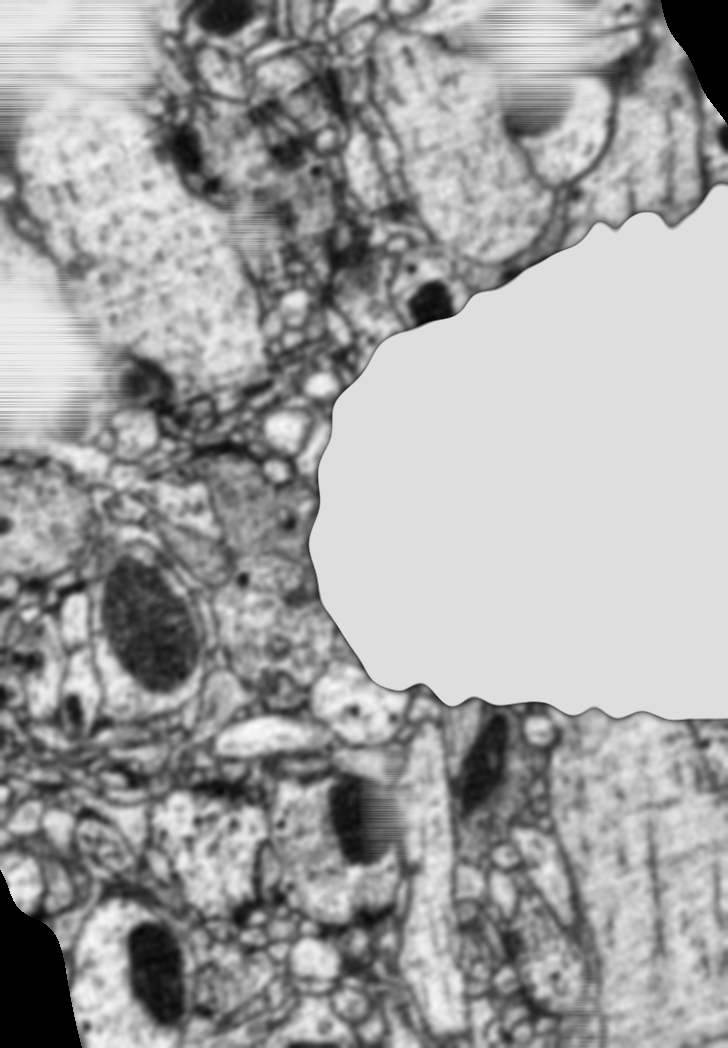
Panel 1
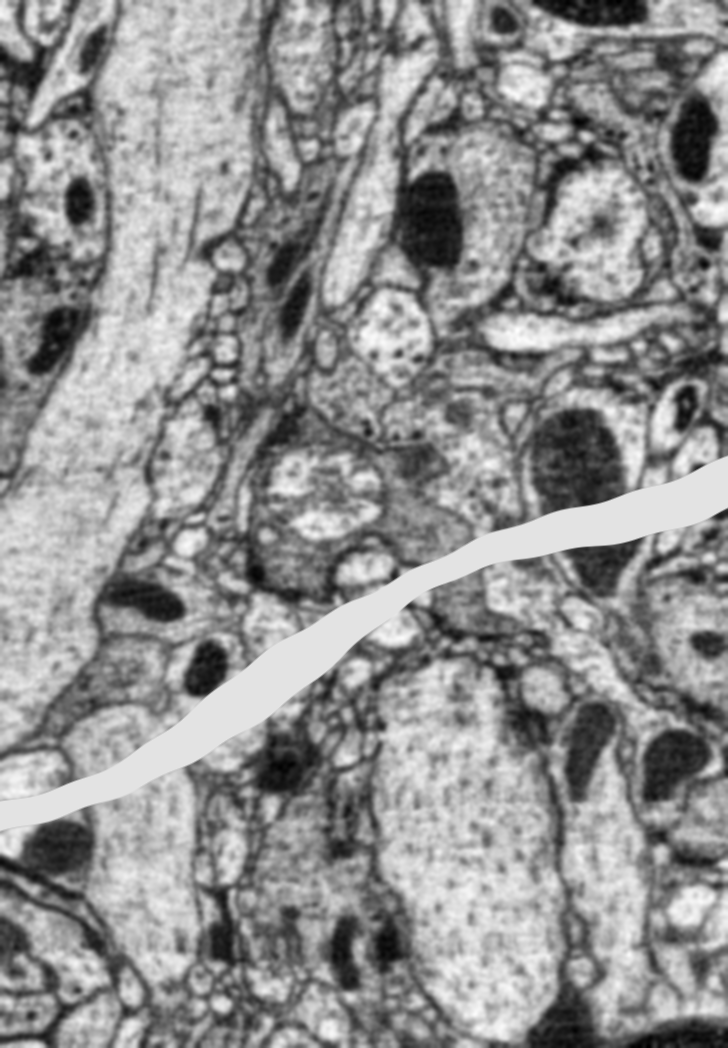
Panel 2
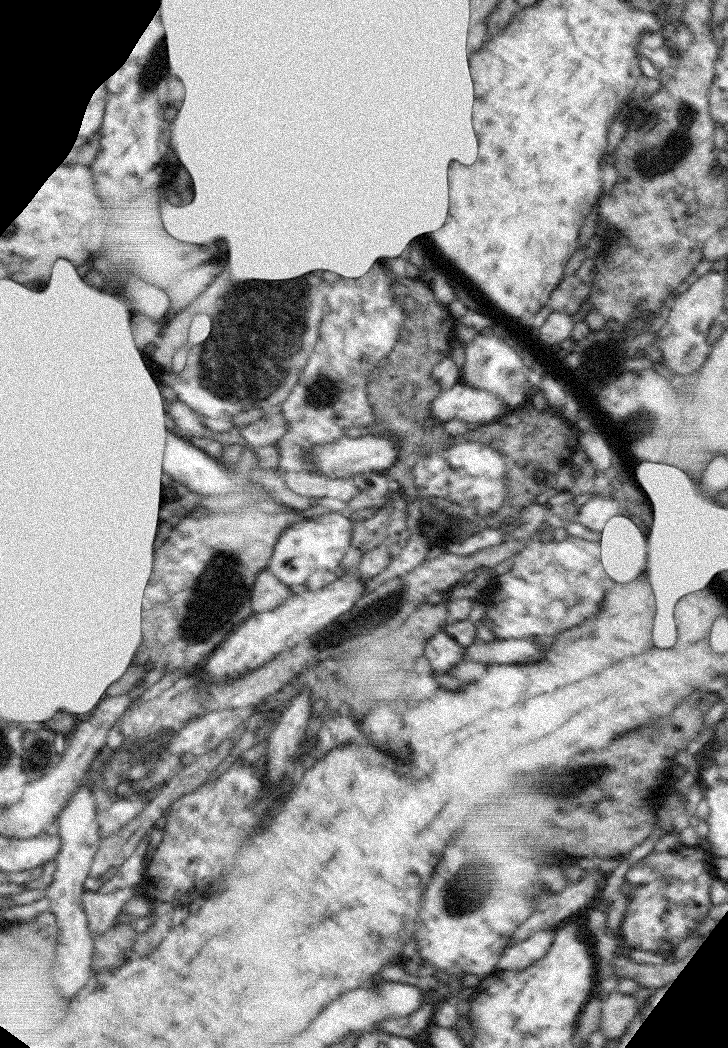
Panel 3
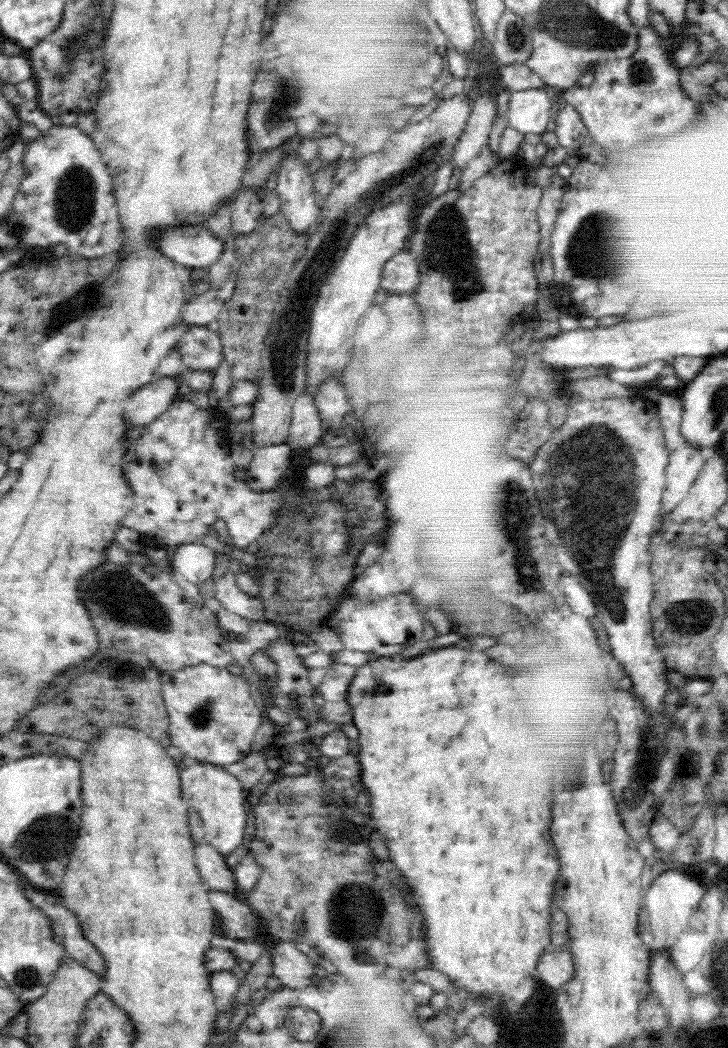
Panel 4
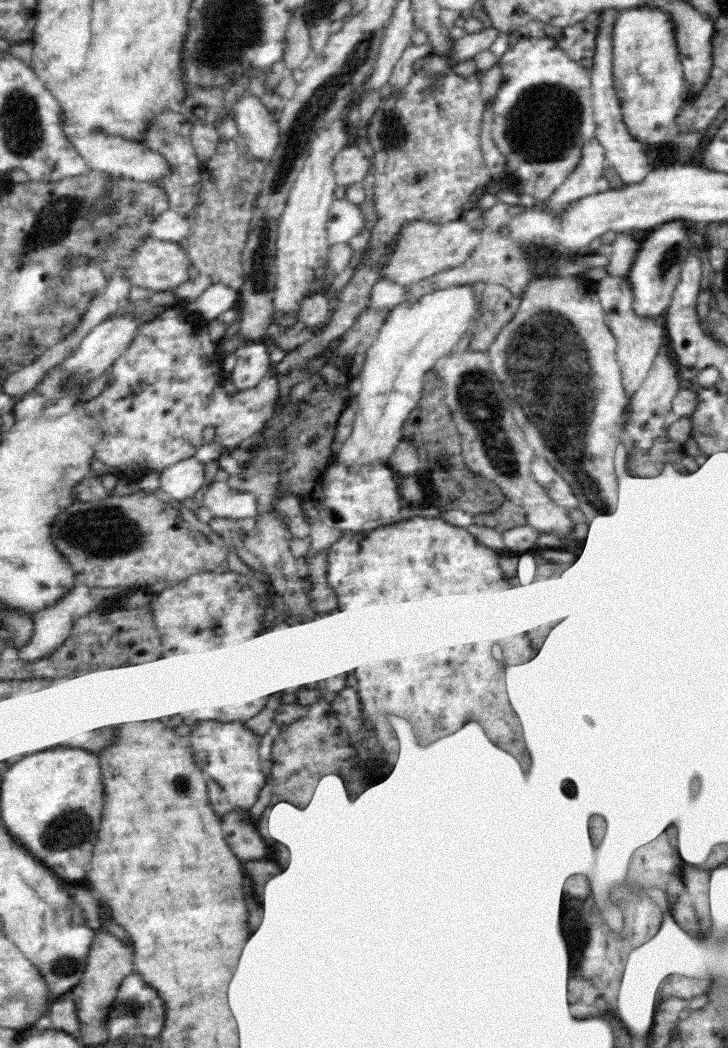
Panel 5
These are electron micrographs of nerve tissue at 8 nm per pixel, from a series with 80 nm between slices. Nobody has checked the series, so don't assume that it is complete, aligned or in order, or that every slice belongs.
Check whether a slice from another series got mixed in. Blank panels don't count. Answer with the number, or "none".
none

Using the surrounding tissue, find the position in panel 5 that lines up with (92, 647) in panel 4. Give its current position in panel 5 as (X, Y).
(79, 589)

